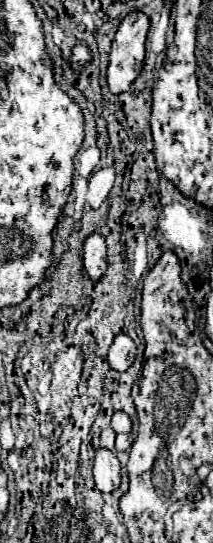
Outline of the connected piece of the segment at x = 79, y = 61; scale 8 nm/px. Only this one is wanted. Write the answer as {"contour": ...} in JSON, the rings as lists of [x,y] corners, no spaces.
{"contour":[[[76,46],[74,50],[72,50],[72,64],[74,66],[84,66],[86,62],[90,62],[92,58],[90,58],[90,54],[88,54],[88,48],[84,48],[84,46]]]}

